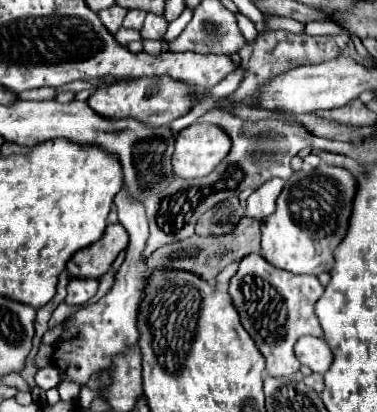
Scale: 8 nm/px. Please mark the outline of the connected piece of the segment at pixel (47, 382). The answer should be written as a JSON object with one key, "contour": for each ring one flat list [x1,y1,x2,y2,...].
{"contour":[[50,363,48,367,44,367,36,373,36,385,44,391,56,387,58,383,60,383,60,373,58,373,58,367,54,363]]}

